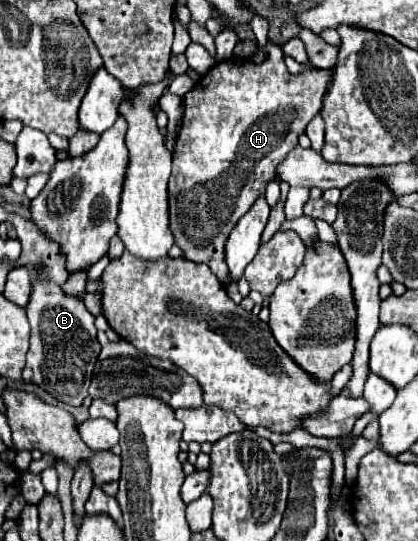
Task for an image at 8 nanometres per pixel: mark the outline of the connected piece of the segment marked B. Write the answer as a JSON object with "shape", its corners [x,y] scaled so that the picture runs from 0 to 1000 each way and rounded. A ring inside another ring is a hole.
{"shape":[[[86,516],[72,560],[62,564],[72,593],[72,645],[62,656],[62,675],[53,686],[57,704],[81,704],[139,741],[163,749],[196,749],[211,730],[211,712],[220,701],[225,671],[239,656],[244,638],[230,627],[230,604],[220,579],[201,567],[196,553],[182,545],[158,545],[134,534],[129,523],[100,523]]]}

